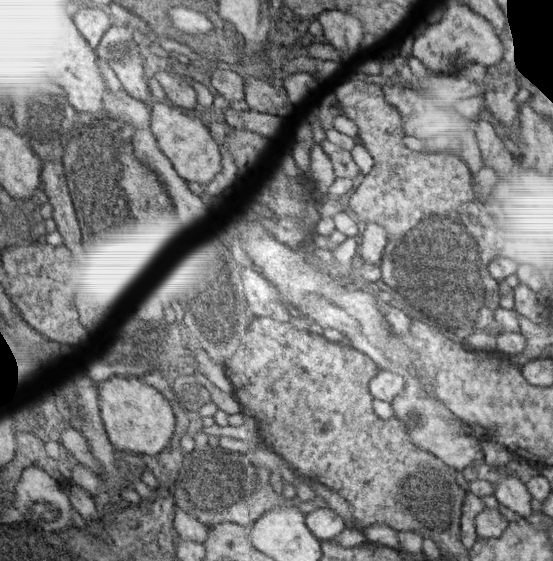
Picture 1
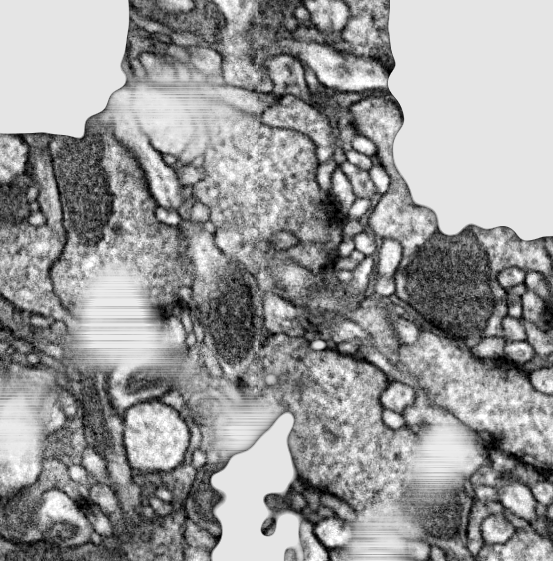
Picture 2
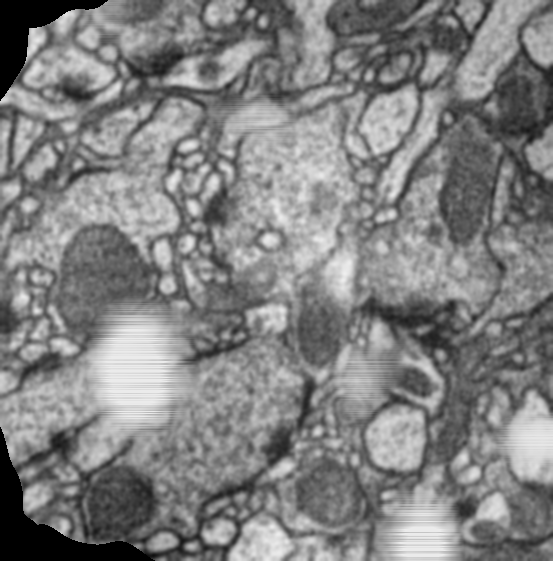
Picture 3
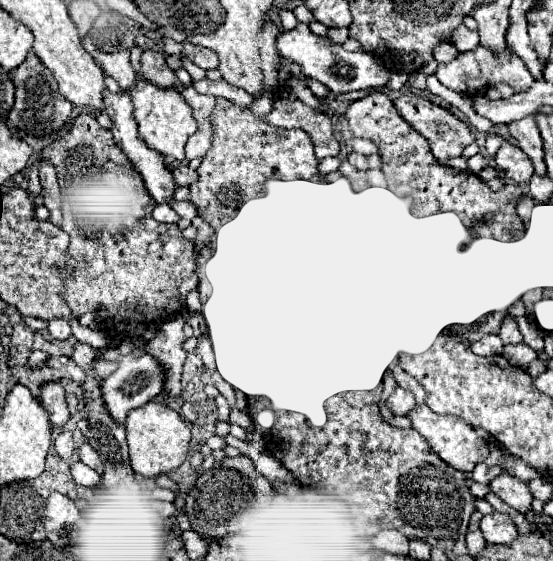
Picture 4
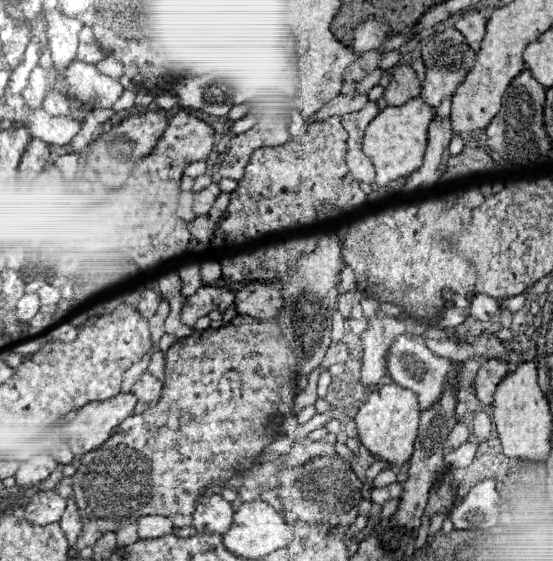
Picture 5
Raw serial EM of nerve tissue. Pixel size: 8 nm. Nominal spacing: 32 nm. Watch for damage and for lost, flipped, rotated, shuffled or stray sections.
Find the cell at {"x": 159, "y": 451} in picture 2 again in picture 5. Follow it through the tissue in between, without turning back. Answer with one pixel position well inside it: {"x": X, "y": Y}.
{"x": 388, "y": 424}

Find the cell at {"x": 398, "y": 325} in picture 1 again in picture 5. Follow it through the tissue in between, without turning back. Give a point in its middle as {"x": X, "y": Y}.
{"x": 148, "y": 302}

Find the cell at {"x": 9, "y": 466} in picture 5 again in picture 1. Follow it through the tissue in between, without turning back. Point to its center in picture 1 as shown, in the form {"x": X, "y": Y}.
{"x": 539, "y": 489}

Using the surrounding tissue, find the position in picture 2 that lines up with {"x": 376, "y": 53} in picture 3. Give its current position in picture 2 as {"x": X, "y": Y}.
{"x": 176, "y": 53}

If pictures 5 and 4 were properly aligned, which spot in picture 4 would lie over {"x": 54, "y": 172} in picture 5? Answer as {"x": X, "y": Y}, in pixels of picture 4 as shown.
{"x": 507, "y": 146}

